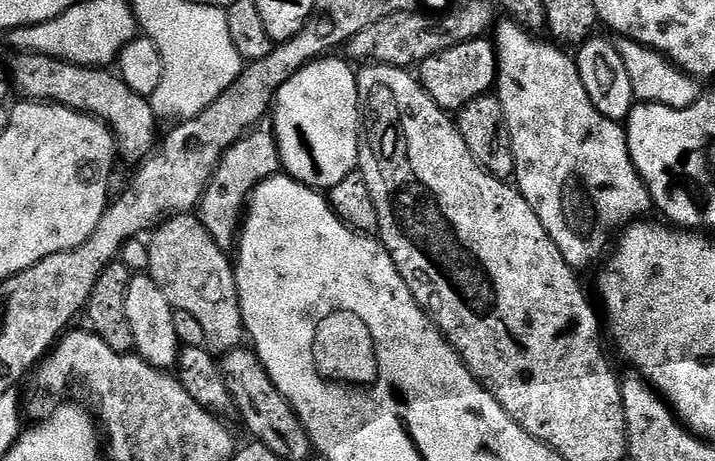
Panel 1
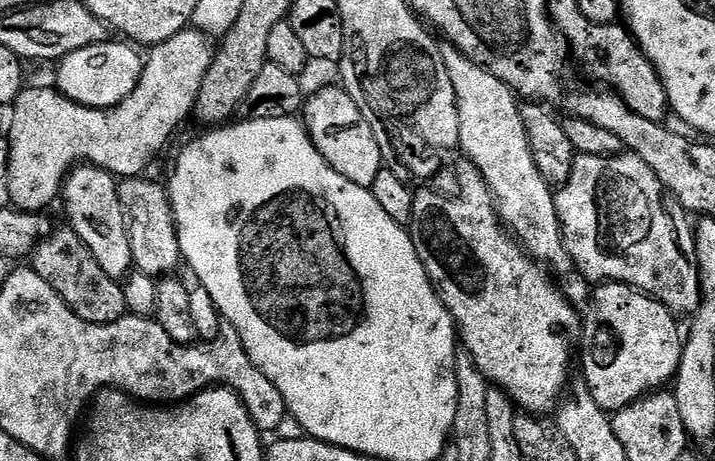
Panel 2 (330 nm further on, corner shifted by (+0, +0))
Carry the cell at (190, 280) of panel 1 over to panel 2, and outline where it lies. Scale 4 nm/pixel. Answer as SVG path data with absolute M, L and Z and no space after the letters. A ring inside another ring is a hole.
M124 178L119 181L120 201L124 216L128 219L128 237L132 262L137 272L144 272L153 278L168 278L176 267L181 267L180 243L172 204L168 200L168 190L163 183L155 184L145 178Z

